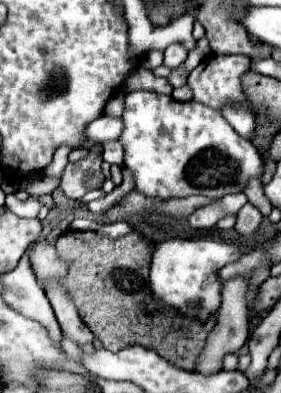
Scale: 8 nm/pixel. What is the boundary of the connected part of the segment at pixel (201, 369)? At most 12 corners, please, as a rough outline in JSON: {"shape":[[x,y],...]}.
{"shape":[[243,278],[223,284],[217,326],[195,372],[219,372],[249,338]]}

